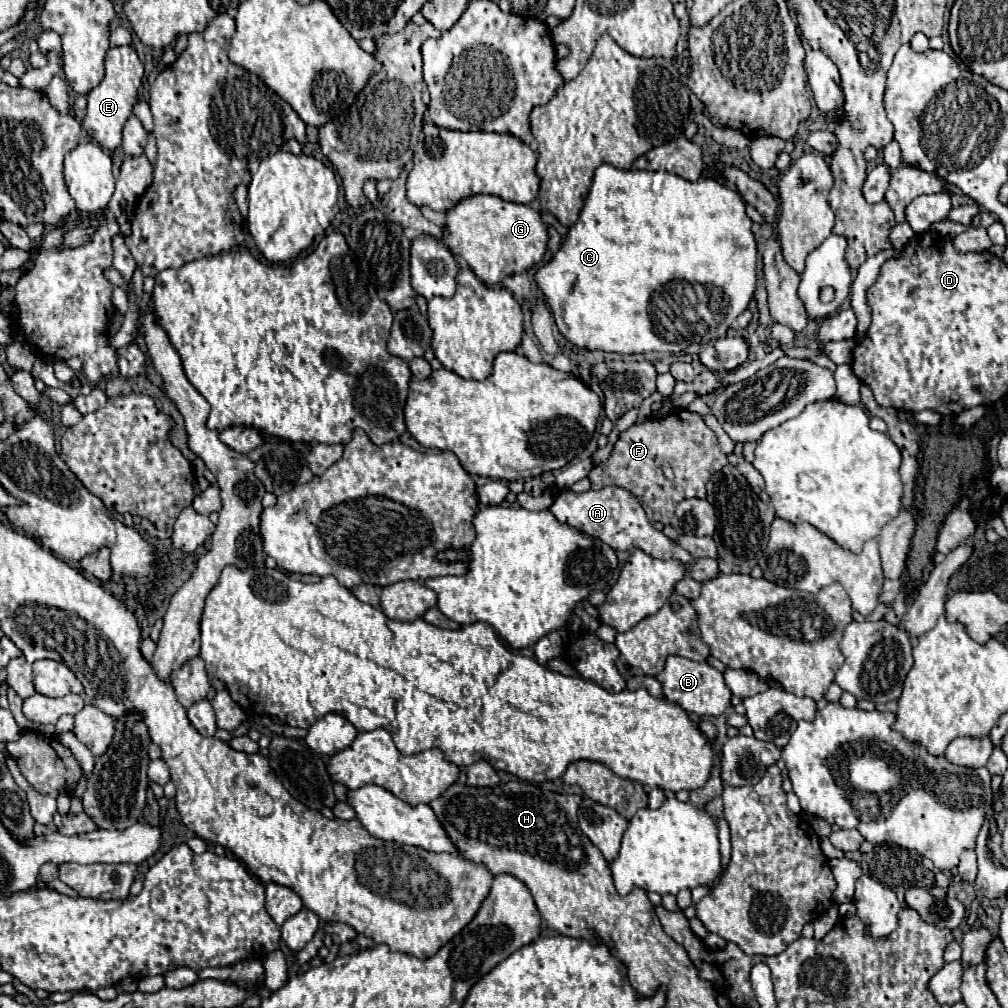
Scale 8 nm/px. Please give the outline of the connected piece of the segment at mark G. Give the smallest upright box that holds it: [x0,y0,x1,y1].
[444,196,548,286]

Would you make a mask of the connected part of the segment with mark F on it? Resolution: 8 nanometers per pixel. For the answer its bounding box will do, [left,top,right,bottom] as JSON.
[588,408,728,525]

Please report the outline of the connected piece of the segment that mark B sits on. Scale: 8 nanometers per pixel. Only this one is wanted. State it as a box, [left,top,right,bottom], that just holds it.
[656,656,730,716]

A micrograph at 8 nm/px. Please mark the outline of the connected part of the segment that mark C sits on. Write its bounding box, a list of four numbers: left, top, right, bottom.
[536,164,758,354]

